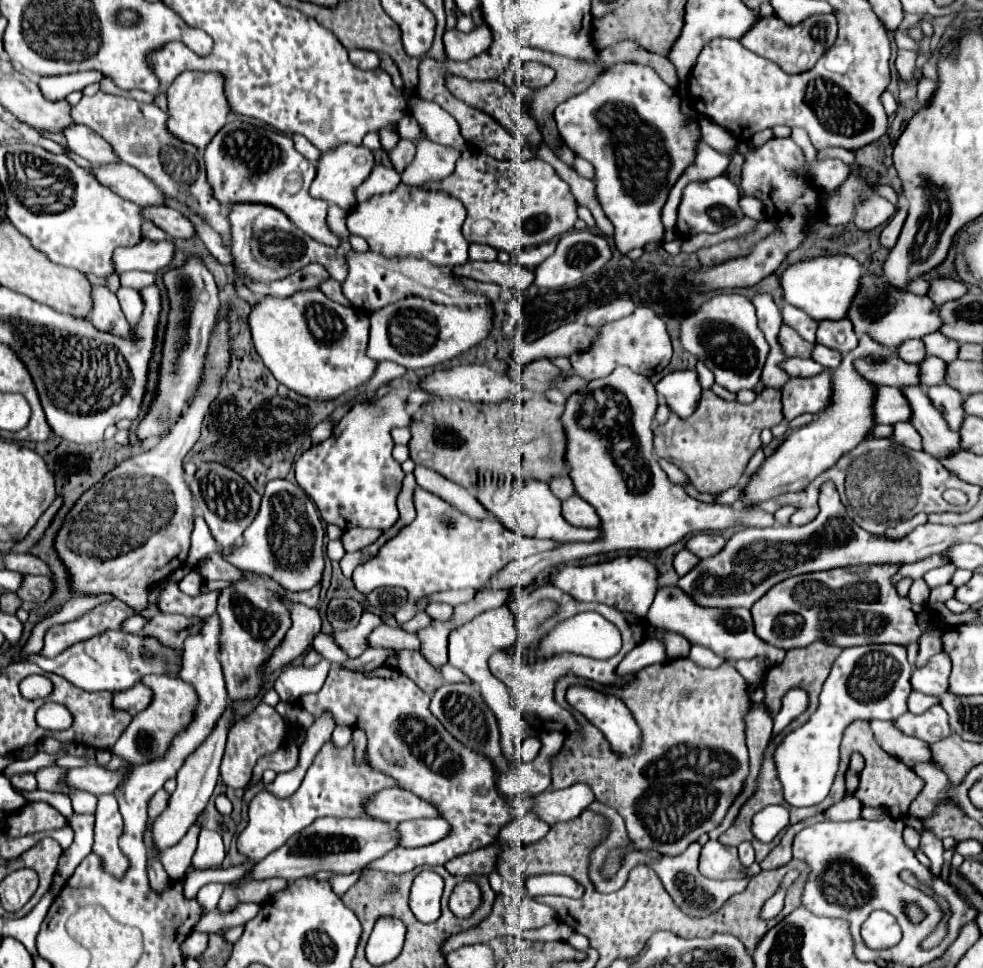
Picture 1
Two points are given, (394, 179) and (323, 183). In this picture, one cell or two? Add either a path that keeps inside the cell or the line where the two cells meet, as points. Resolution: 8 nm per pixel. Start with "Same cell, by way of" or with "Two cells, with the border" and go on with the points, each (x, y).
Two cells, with the border (357, 203), (356, 190), (368, 178), (377, 164)

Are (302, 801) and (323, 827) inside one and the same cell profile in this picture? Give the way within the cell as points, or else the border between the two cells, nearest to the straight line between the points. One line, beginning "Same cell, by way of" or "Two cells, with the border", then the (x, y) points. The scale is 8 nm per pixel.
Two cells, with the border (255, 863), (266, 858), (274, 850), (281, 848), (294, 834), (301, 832), (318, 818), (336, 817), (339, 819), (352, 819), (370, 816)

